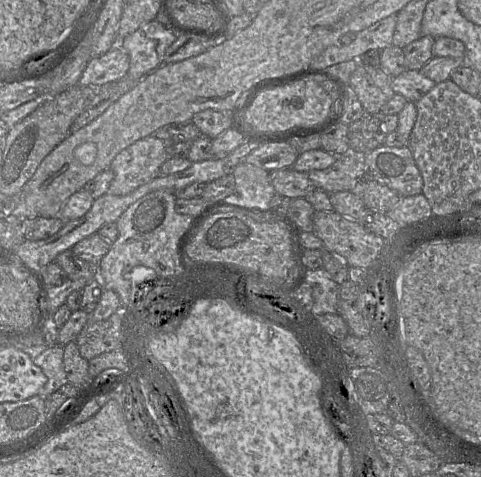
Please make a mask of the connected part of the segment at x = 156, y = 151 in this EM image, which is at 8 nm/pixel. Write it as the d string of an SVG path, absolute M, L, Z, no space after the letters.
M154 136L142 138L116 155L110 165L114 178L107 190L107 194L124 196L132 193L138 187L150 182L159 176L162 164L170 157L170 152L165 142Z

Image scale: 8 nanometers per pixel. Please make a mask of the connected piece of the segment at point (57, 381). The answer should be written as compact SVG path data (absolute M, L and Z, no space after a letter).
M56 344L50 346L38 357L33 359L47 377L47 382L42 389L42 395L48 396L57 391L61 386L66 385L68 379L64 370L64 346Z

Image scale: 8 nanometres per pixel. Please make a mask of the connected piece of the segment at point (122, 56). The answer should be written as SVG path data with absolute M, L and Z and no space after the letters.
M120 44L106 53L93 57L87 63L79 81L79 86L102 86L117 81L127 75L130 66L129 56Z

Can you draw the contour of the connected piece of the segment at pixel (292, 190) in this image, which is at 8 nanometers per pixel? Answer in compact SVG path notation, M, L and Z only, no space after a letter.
M293 167L271 171L270 178L275 192L290 199L306 197L316 189L307 173Z

